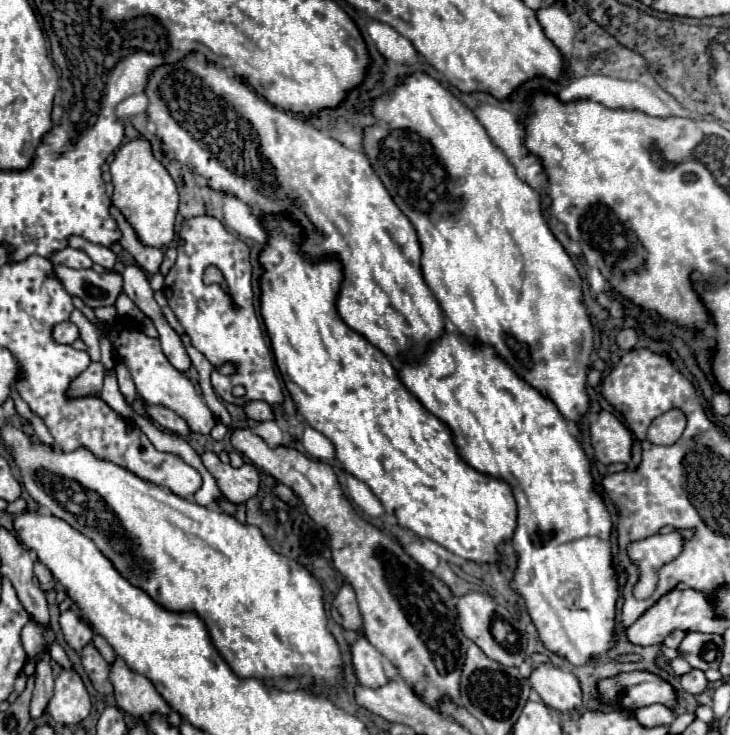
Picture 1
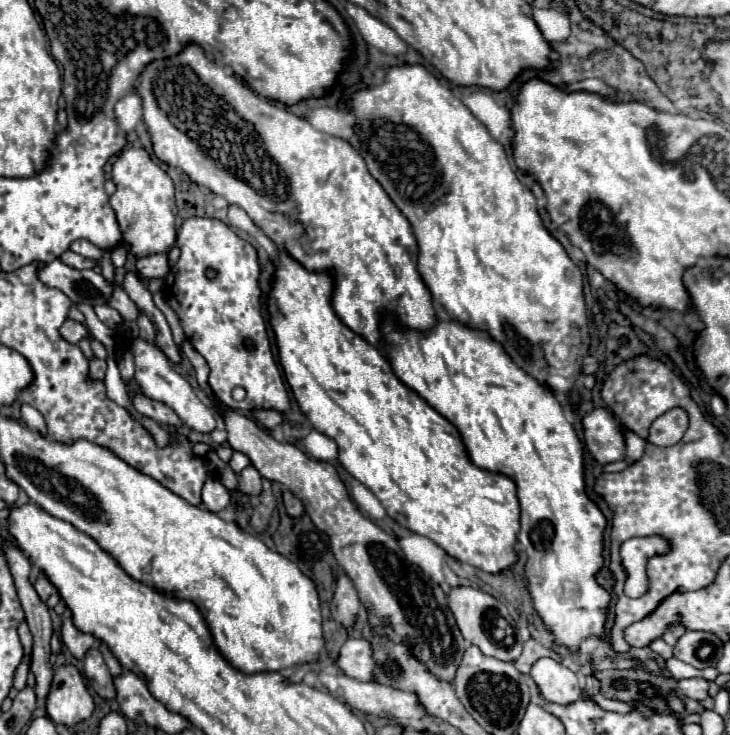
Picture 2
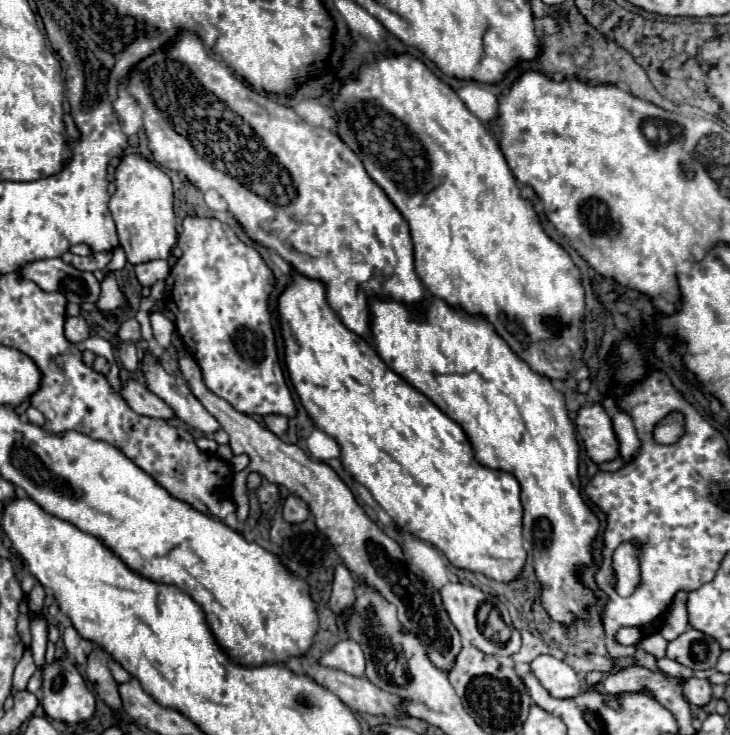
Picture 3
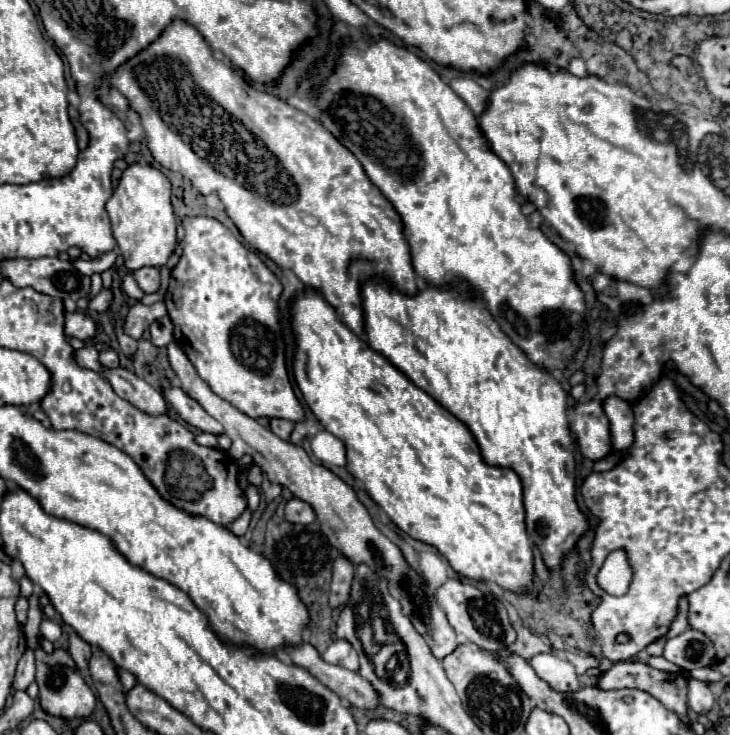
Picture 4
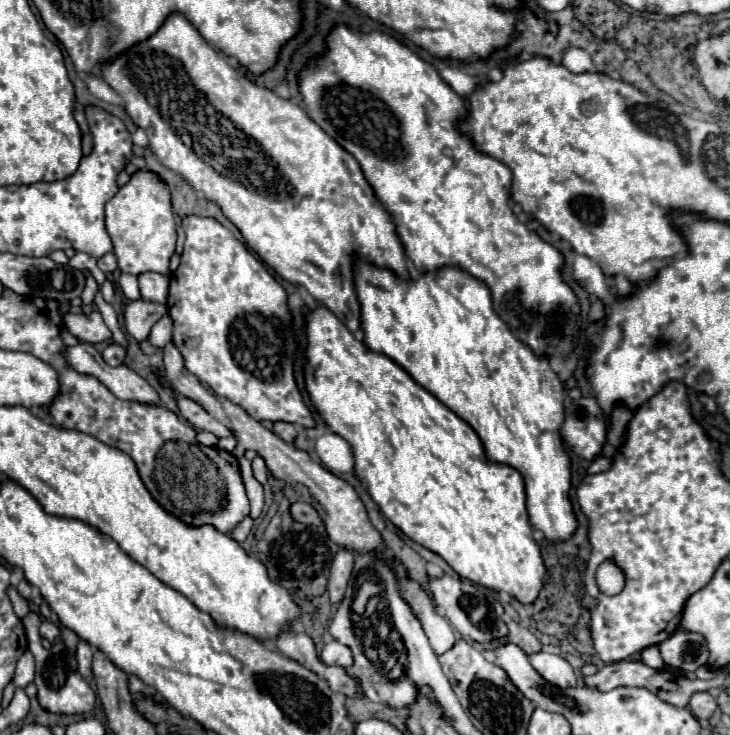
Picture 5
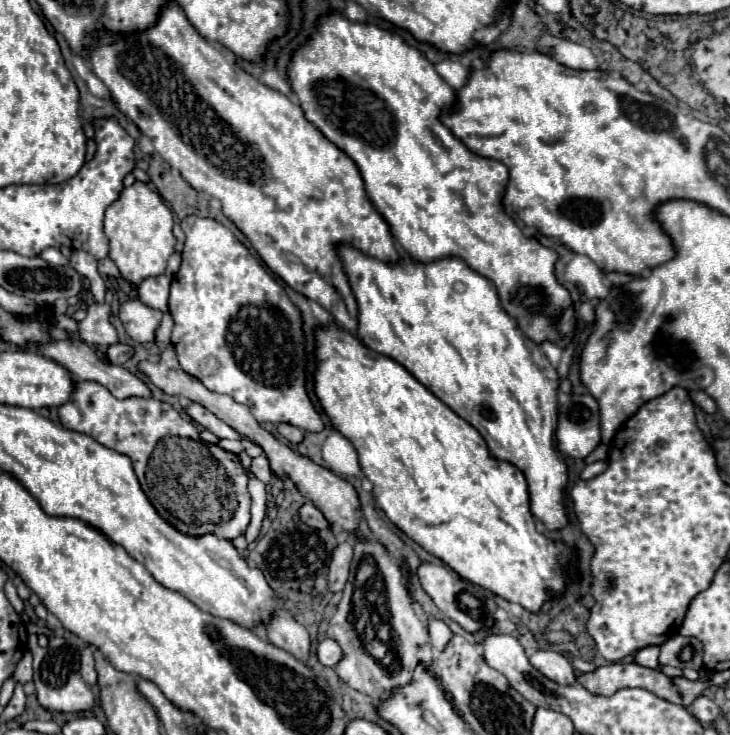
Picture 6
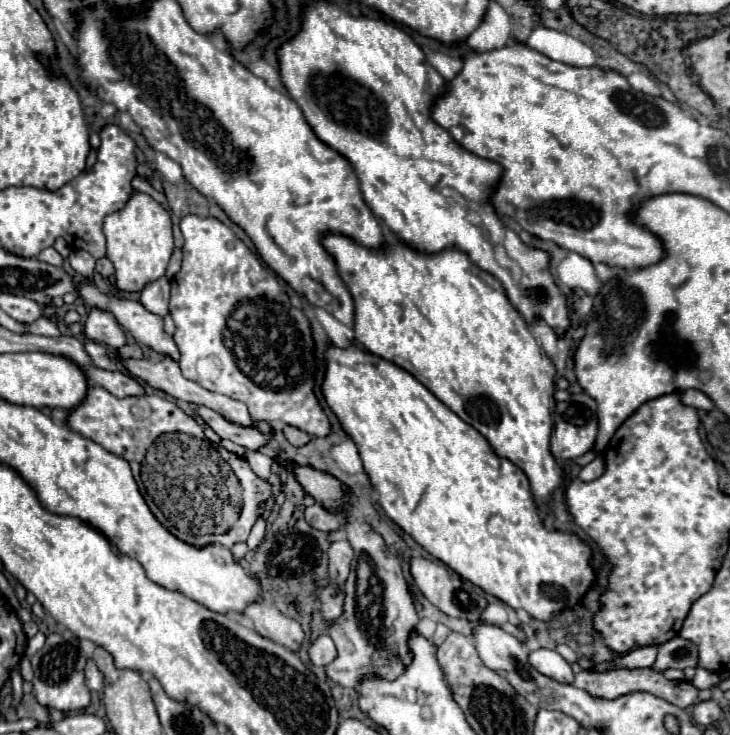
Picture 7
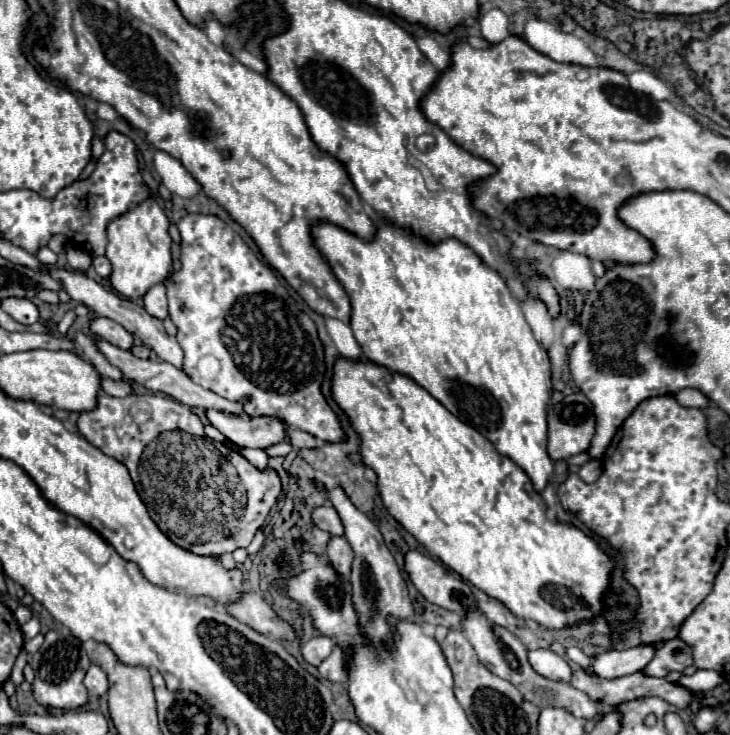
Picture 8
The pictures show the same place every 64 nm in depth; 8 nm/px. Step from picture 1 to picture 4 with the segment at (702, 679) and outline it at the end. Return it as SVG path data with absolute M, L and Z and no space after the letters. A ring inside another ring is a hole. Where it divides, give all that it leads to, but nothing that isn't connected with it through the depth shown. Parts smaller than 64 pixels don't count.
M690 678L690 690L688 690L688 706L696 714L706 714L714 706L714 696L706 682Z

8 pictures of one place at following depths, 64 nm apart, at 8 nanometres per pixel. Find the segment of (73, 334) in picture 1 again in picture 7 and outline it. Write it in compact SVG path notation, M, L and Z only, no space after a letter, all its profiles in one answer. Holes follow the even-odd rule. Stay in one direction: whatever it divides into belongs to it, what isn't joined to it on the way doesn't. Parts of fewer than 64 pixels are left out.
M92 308L84 324L84 336L88 340L106 344L110 348L122 348L126 344L126 334L112 314Z

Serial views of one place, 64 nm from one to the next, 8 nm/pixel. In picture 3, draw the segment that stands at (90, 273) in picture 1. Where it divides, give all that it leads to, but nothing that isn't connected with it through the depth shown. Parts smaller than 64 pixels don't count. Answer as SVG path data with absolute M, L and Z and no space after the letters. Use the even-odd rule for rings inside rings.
M46 258L36 262L26 262L16 270L24 280L38 284L44 292L60 292L66 300L82 304L96 302L100 296L100 284L94 274L80 272L66 264L62 258Z

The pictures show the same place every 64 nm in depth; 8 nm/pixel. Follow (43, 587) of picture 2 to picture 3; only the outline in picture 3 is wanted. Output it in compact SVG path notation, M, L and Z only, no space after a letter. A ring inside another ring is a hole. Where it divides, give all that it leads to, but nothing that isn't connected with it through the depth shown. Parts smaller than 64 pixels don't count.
M36 584L32 588L32 592L28 594L28 606L30 606L30 612L34 616L42 616L42 604L44 604L44 588L40 584Z

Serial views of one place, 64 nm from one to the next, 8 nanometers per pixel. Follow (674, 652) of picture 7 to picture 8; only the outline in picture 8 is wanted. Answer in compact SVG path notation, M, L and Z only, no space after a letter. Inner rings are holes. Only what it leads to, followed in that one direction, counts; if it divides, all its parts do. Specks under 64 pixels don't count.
M680 638L664 642L660 650L656 650L654 658L642 670L646 676L664 678L668 672L682 672L686 666L692 664L692 650Z

